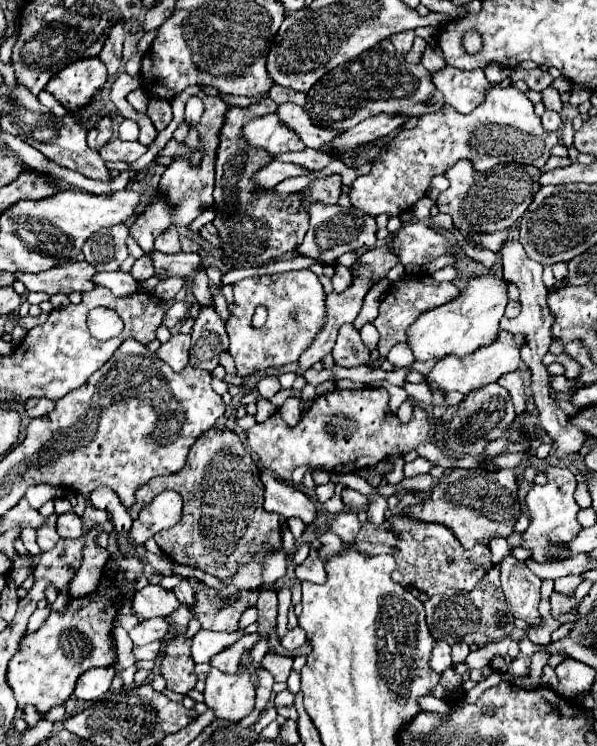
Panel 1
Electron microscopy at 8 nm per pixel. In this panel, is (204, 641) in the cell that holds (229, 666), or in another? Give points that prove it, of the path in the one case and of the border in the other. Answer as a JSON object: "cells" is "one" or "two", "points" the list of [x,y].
{"cells":"two","points":[[209,663],[213,656],[223,653],[225,648],[229,648],[231,644],[237,642],[244,635]]}

